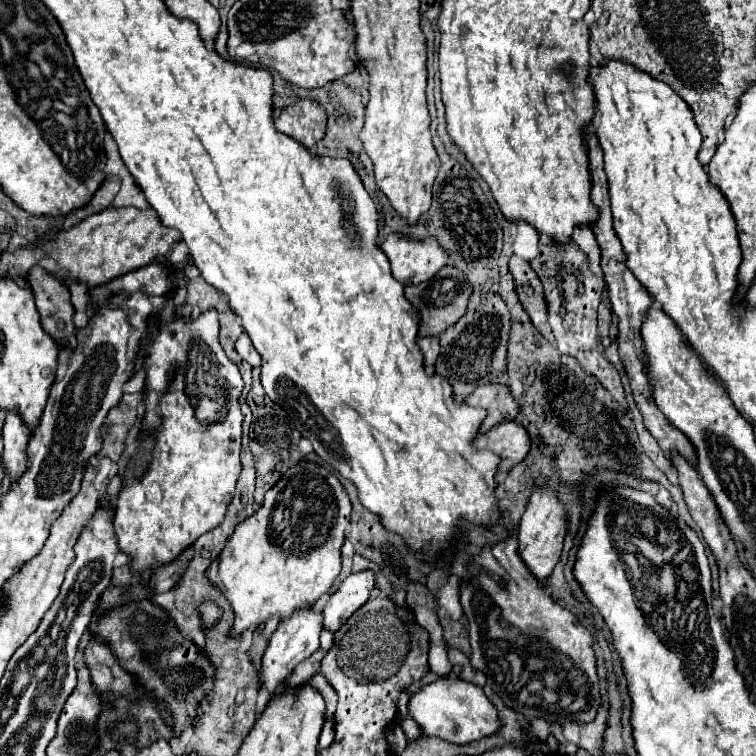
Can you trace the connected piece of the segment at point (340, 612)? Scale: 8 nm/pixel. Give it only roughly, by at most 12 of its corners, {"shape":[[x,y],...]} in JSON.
{"shape":[[351,572],[323,608],[323,628],[339,626],[359,610],[375,576]]}

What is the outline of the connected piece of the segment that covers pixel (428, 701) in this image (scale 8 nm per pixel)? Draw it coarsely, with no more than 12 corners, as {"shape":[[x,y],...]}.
{"shape":[[447,678],[413,694],[425,736],[469,744],[503,726],[483,688]]}

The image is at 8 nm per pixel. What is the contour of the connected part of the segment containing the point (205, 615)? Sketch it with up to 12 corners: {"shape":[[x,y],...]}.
{"shape":[[211,600],[199,606],[203,628],[215,626],[223,610]]}

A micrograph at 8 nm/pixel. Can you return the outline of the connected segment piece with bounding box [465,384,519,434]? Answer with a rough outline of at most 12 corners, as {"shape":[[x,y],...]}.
{"shape":[[483,384],[467,404],[487,408],[487,428],[515,420],[519,404],[505,384]]}

